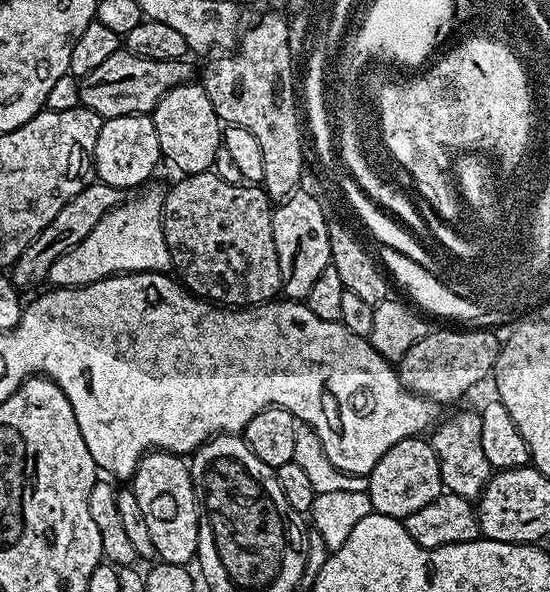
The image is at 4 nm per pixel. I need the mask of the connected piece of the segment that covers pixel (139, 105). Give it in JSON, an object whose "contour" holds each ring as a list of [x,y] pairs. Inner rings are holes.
{"contour":[[[124,50],[116,52],[104,64],[80,81],[78,101],[102,119],[152,113],[158,101],[175,86],[190,81],[194,75],[188,59],[179,61],[144,60]]]}

